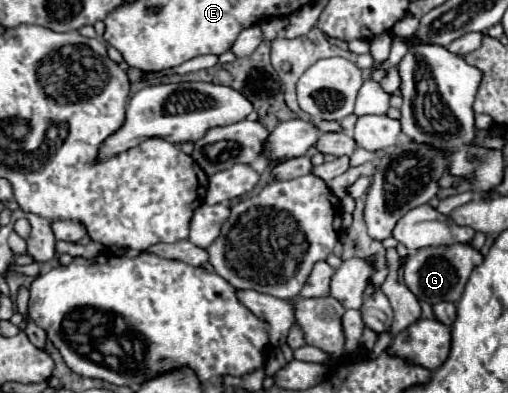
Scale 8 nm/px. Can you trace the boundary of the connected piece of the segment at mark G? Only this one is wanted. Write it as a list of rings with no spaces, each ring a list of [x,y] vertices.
[[[455,243],[455,245],[441,245],[441,247],[425,247],[417,249],[409,255],[403,275],[405,275],[405,287],[419,299],[429,305],[451,301],[457,303],[465,291],[465,283],[471,275],[471,271],[483,261],[483,255],[473,249],[471,243]]]

